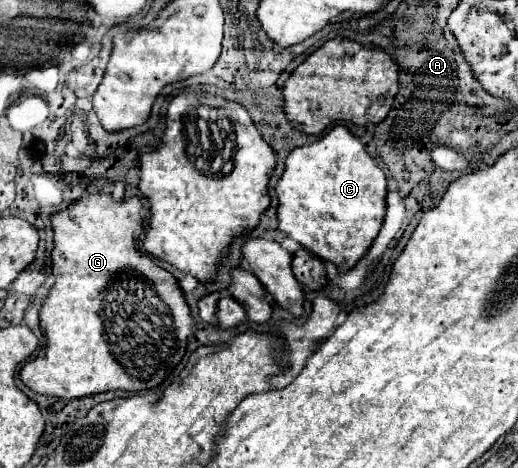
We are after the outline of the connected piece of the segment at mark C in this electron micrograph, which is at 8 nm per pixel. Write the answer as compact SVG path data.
M335 126L327 136L313 144L305 144L293 148L285 160L285 172L279 178L277 186L277 220L279 230L311 248L323 260L335 262L343 270L355 268L355 264L367 254L371 242L377 238L383 216L385 216L385 194L387 194L387 178L385 172L377 166L377 162L367 154L365 146L357 136L353 136L345 126Z

